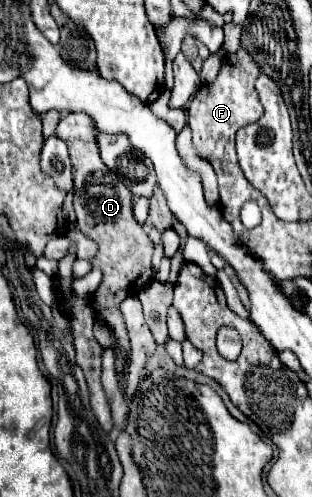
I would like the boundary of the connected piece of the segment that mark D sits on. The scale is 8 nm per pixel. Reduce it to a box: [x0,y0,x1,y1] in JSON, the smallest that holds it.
[57,112,153,350]

